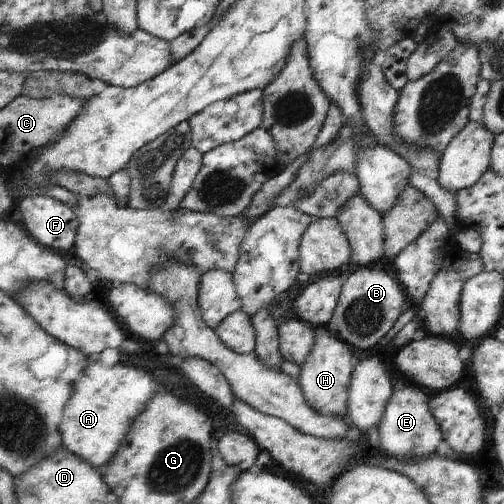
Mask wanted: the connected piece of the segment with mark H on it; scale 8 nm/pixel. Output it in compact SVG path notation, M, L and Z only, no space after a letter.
M314 328L316 336L314 346L301 366L299 385L308 406L318 414L330 418L345 418L348 414L348 386L356 363L356 358L348 344L328 328Z

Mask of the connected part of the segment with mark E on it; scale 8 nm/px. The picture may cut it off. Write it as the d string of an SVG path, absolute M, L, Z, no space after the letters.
M407 383L402 390L394 390L392 398L384 408L384 416L378 426L380 448L386 456L392 458L406 458L406 460L428 458L436 454L436 449L443 440L442 431L432 411L429 400L431 394L425 389Z

